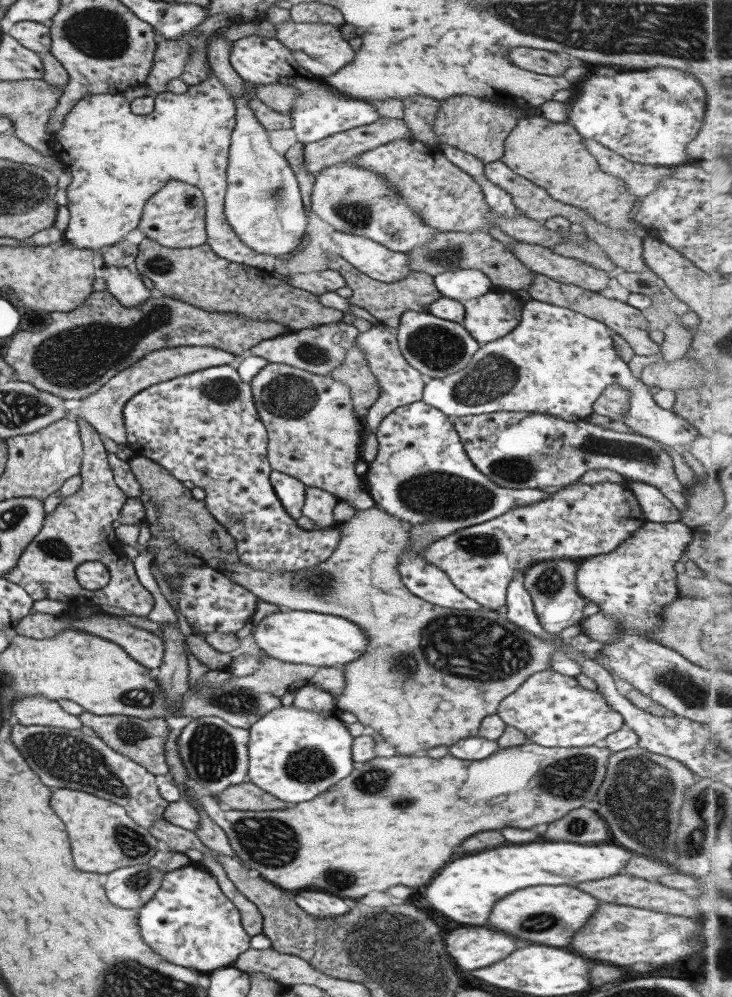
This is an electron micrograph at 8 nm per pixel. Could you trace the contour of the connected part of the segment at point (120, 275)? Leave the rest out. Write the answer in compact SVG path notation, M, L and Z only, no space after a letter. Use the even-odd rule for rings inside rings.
M109 266L107 273L109 277L104 279L107 285L104 292L111 294L121 307L137 307L150 298L150 291L145 288L139 274L132 268Z

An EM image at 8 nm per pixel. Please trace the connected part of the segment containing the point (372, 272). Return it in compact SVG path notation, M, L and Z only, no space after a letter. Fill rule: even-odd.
M334 230L329 235L340 248L339 256L372 280L383 283L398 282L411 272L406 254L387 250L385 246L369 238L355 234Z

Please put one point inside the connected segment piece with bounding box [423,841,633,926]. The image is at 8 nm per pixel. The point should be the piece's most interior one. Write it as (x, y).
(465, 889)

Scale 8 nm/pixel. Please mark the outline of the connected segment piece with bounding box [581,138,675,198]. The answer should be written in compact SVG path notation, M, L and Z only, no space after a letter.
M582 138L585 143L585 149L595 157L599 169L611 176L619 178L623 181L627 192L636 197L643 197L655 190L655 186L665 180L667 176L673 174L675 167L666 166L647 166L635 162L629 162L619 154L615 154L612 150L601 146L595 140Z

